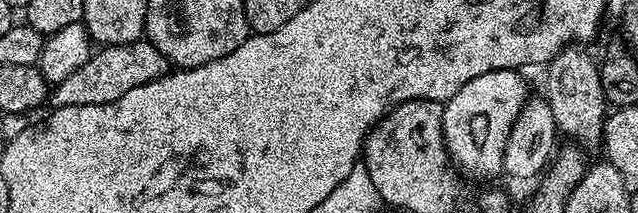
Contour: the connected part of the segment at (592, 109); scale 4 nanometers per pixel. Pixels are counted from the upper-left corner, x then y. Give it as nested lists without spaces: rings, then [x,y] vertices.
[[[577,44],[567,46],[546,65],[546,90],[543,94],[551,108],[558,133],[571,137],[568,139],[586,153],[592,154],[602,147],[609,105],[603,92],[600,67],[585,50],[588,49]]]

